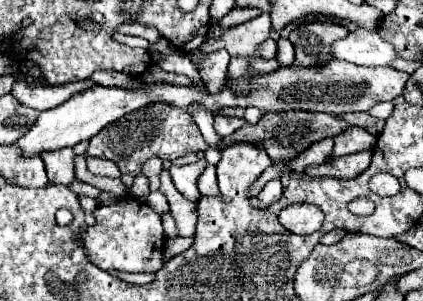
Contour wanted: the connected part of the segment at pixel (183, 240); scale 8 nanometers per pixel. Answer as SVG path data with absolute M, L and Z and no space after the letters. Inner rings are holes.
M176 237L176 239L172 239L172 241L166 243L166 249L172 255L178 255L178 253L184 253L190 245L192 245L192 237Z

